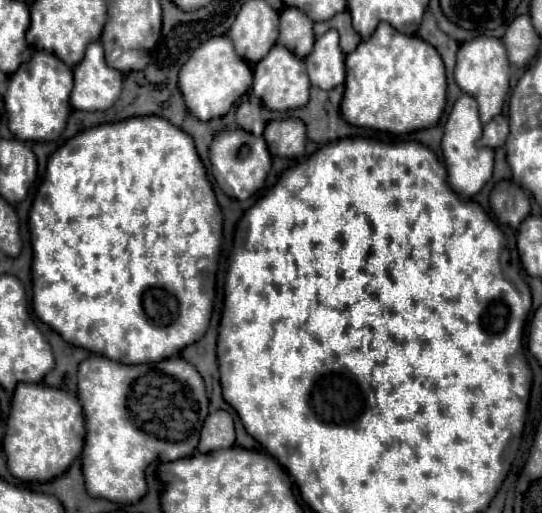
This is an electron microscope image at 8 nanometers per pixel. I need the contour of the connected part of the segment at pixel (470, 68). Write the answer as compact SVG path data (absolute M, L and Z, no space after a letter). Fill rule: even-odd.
M482 35L462 43L458 49L454 79L464 93L476 97L482 125L486 125L492 117L496 117L502 111L504 99L508 97L510 90L510 63L508 63L502 39Z

